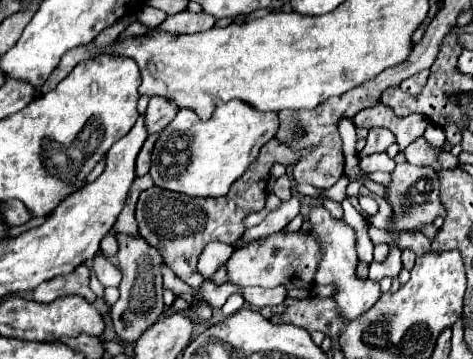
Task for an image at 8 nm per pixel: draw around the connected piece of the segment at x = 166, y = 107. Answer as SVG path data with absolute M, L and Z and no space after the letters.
M151 98L149 100L149 108L147 108L147 114L145 114L145 126L147 126L147 132L153 134L153 132L161 132L177 114L177 108L175 104L171 104L169 100L165 98Z

